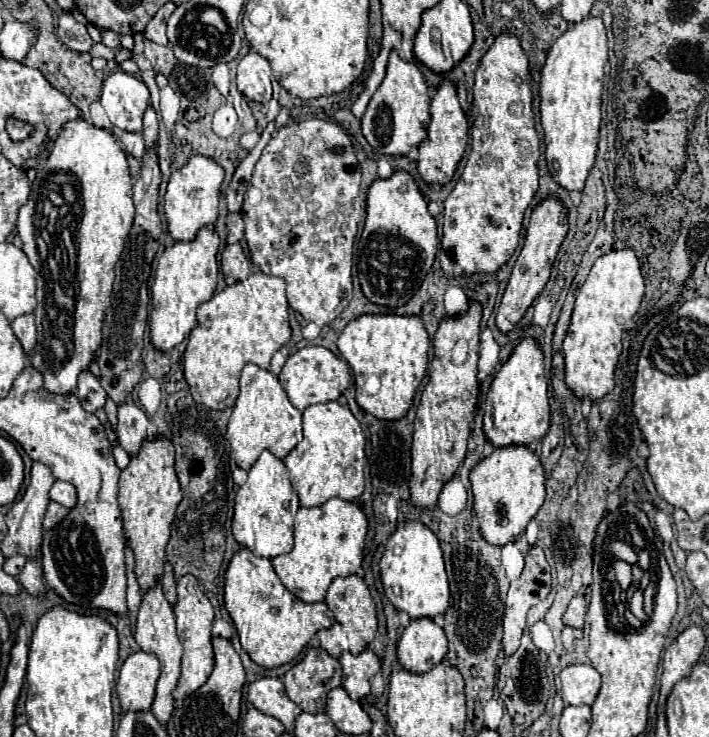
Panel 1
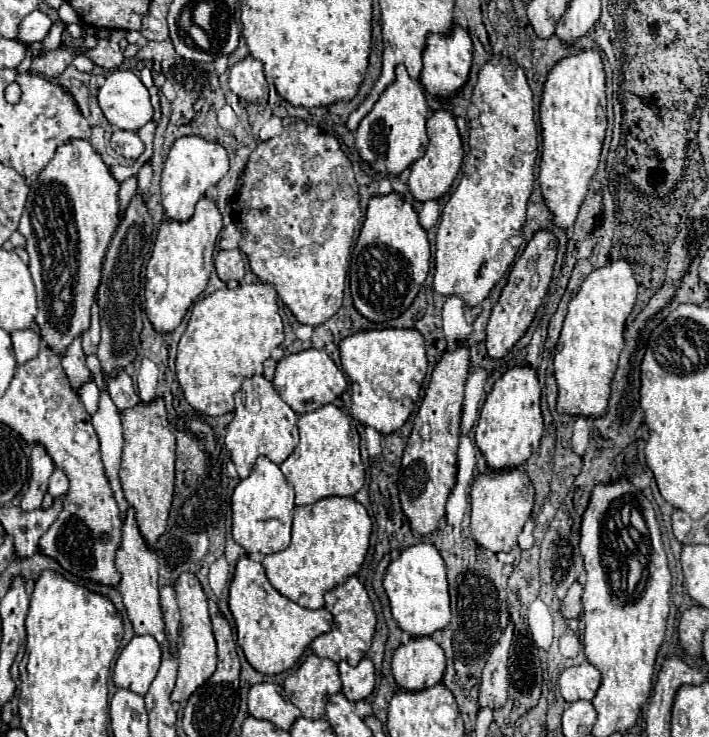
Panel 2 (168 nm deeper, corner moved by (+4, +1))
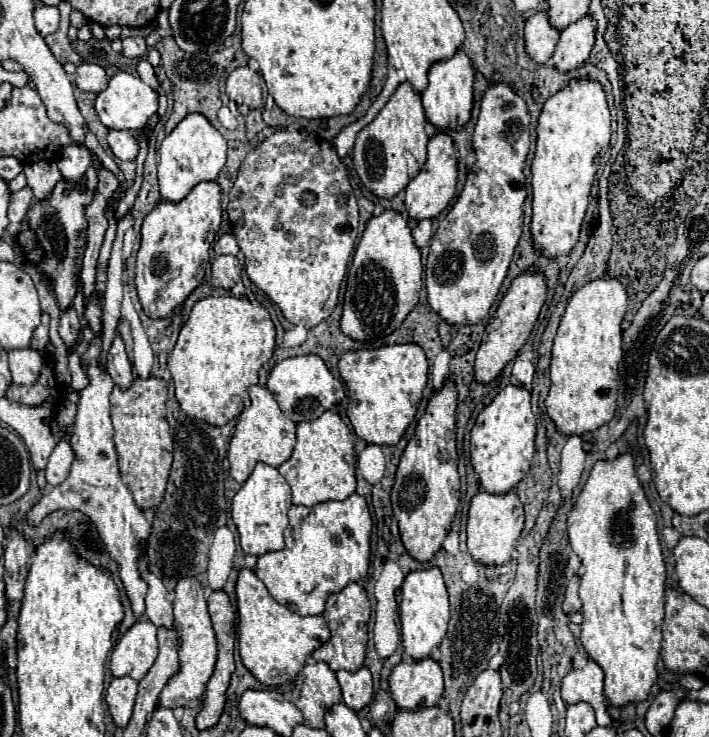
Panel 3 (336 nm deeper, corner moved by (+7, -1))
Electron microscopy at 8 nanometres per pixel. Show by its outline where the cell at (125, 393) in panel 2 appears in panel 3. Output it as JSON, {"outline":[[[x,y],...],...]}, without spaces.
{"outline":[[[116,332],[116,338],[112,342],[112,348],[108,350],[106,368],[108,368],[108,374],[112,376],[114,384],[118,384],[122,390],[126,390],[132,384],[132,380],[134,380],[132,366],[130,366],[130,360],[126,356],[126,350],[124,350],[122,336],[118,332]]]}

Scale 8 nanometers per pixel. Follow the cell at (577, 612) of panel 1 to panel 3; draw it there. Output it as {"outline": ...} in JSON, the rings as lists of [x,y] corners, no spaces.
{"outline":[[[572,576],[572,580],[568,582],[568,588],[566,588],[566,598],[564,598],[564,612],[566,614],[572,614],[572,612],[578,612],[582,608],[582,602],[578,598],[578,586],[580,586],[580,578],[578,576]]]}

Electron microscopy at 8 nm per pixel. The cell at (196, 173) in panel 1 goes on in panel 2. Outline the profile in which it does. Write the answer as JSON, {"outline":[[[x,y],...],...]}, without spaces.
{"outline":[[[199,136],[179,138],[169,150],[161,176],[161,204],[165,208],[167,218],[177,222],[189,220],[189,216],[193,216],[195,204],[203,198],[207,188],[215,186],[225,176],[227,170],[229,170],[229,158],[221,144],[207,142]]]}

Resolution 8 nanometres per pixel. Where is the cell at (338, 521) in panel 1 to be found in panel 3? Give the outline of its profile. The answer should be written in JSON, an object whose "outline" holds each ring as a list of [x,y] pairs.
{"outline":[[[352,494],[340,502],[322,502],[310,508],[292,506],[286,530],[286,548],[258,556],[256,576],[266,584],[270,596],[300,616],[322,614],[330,594],[340,592],[346,584],[366,578],[370,566],[372,518],[362,496]]]}

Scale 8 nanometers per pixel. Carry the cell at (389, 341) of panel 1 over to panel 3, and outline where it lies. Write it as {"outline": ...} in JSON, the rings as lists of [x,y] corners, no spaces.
{"outline":[[[394,344],[394,346],[376,348],[376,350],[346,352],[338,362],[338,370],[348,388],[348,418],[354,426],[354,432],[368,444],[378,444],[378,446],[396,444],[404,436],[408,424],[414,420],[426,388],[428,360],[424,350],[418,344]]]}

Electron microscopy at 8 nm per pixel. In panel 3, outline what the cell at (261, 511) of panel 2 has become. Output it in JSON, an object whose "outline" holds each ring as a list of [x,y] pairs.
{"outline":[[[262,462],[256,464],[250,478],[242,484],[242,488],[236,492],[232,500],[232,520],[238,528],[242,550],[254,556],[260,556],[272,550],[282,550],[290,506],[292,506],[290,486],[282,478],[282,474],[268,464],[262,464]]]}

